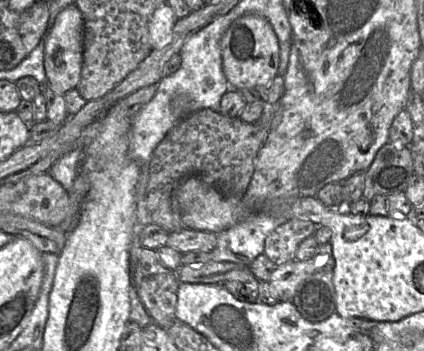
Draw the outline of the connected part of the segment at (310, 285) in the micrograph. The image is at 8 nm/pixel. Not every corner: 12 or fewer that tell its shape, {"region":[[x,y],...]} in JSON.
{"region":[[332,269],[307,277],[291,303],[307,321],[335,312]]}

